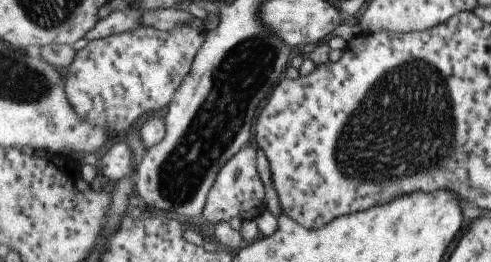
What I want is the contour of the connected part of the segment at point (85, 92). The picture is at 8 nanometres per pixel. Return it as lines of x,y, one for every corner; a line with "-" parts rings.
141,26
131,32
115,34
107,38
93,40
79,51
67,74
67,96
71,106
75,106
81,118
91,118
97,126
105,126
111,135
125,135
133,129
143,114
161,112
170,107
185,76
191,72
193,62
205,44
204,31
191,26
173,30
158,30
153,26

